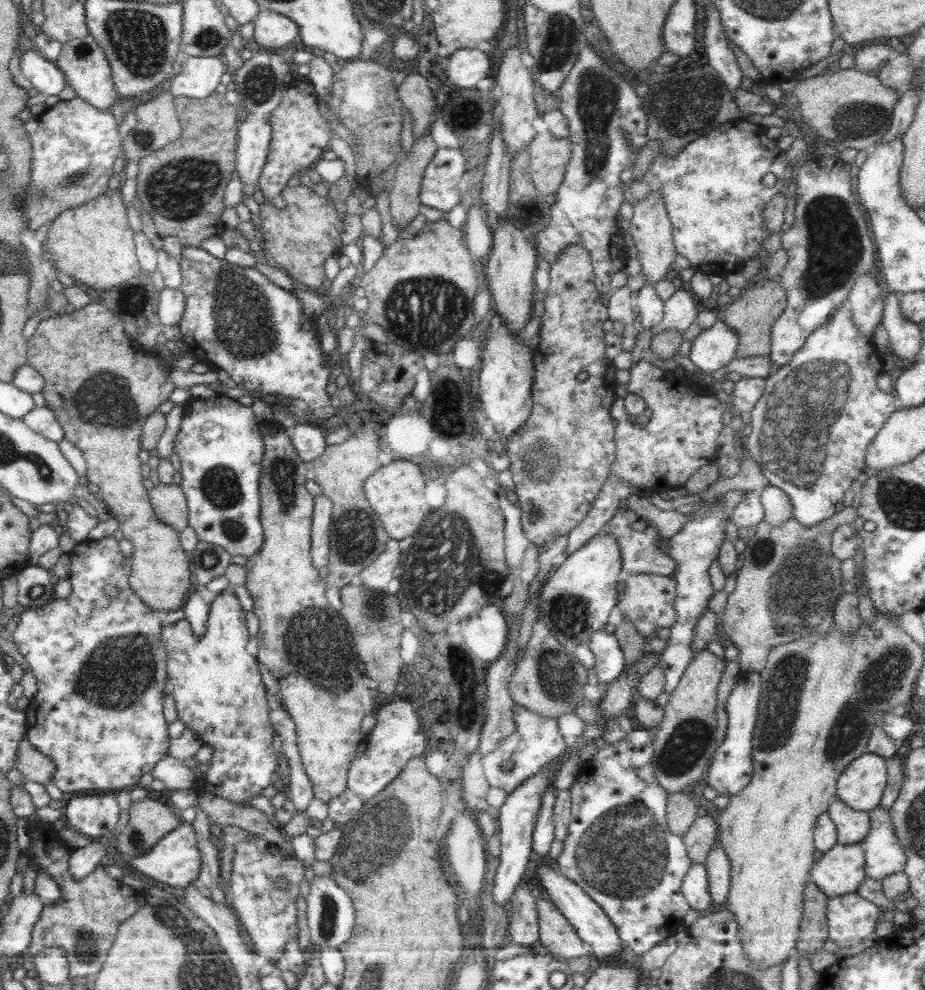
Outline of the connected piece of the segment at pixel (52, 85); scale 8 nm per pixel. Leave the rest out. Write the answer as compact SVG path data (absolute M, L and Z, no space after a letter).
M34 48L31 50L22 50L19 52L20 69L22 75L30 80L34 93L42 93L46 96L58 96L63 88L66 88L67 82L64 73L55 65L54 62L46 60Z

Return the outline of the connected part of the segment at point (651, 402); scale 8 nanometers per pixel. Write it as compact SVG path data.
M648 359L629 369L628 391L644 400L652 418L644 426L632 424L624 408L625 398L616 398L611 417L618 421L615 427L616 459L611 475L592 503L586 517L568 533L567 548L562 558L580 550L594 536L603 534L604 524L610 522L622 506L622 500L632 495L650 496L674 487L684 487L697 470L715 463L719 454L718 437L727 421L728 406L720 403L712 393L700 395L697 378L690 373L676 376L675 371L664 371Z

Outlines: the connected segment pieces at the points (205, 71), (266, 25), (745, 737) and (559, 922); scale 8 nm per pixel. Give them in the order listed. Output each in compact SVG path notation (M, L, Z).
M188 56L182 62L182 71L172 75L166 86L172 96L206 98L218 88L227 65L223 57Z
M263 9L254 20L252 41L266 50L292 44L300 34L300 27L292 19L272 10Z
M734 684L734 690L725 704L728 713L728 725L723 742L714 750L714 758L708 768L708 780L705 784L714 788L719 795L734 796L744 790L752 780L752 732L756 728L758 704L760 704L761 684Z
M537 900L539 940L538 945L561 960L587 956L591 947L577 934L566 917L552 901Z

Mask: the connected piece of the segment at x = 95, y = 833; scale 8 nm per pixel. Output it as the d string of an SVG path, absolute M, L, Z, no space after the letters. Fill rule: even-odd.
M116 793L72 797L63 809L68 827L93 840L113 833L120 813Z

